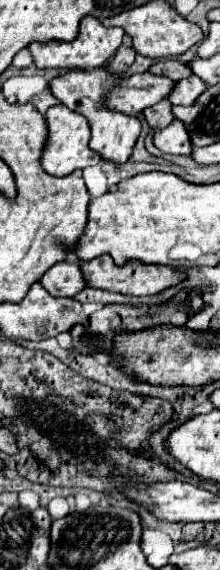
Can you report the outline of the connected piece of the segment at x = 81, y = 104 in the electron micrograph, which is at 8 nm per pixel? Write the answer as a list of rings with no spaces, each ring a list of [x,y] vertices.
[[[104,68],[98,70],[90,70],[90,72],[82,72],[82,70],[70,70],[58,78],[52,78],[48,82],[48,90],[52,92],[54,98],[60,100],[60,104],[64,104],[66,108],[80,112],[88,118],[90,128],[92,128],[92,140],[90,140],[90,148],[100,154],[102,160],[108,160],[116,166],[122,166],[124,162],[130,160],[132,156],[132,148],[140,136],[140,120],[126,116],[122,112],[116,110],[108,110],[102,102],[102,94],[106,94],[110,88],[114,88],[118,82],[122,80],[122,76],[110,74]]]

